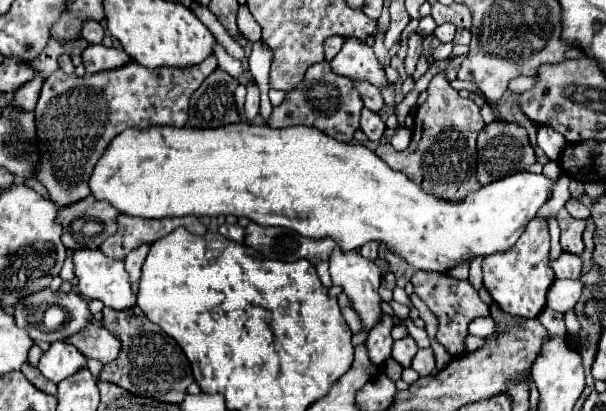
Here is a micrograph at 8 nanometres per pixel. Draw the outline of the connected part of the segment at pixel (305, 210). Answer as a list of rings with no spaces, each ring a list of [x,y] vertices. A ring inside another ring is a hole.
[[[239,122],[239,124],[229,124],[229,126],[221,126],[221,128],[173,128],[173,126],[149,126],[149,128],[129,128],[123,130],[123,134],[117,134],[109,146],[105,148],[103,156],[99,158],[97,166],[91,172],[89,178],[89,188],[91,188],[91,196],[99,202],[109,202],[115,210],[119,210],[121,214],[127,216],[139,216],[139,218],[181,218],[181,216],[247,216],[249,220],[261,224],[261,226],[283,226],[283,228],[291,228],[303,236],[309,238],[325,238],[331,236],[343,250],[355,250],[361,248],[367,240],[381,240],[387,242],[387,246],[401,254],[413,268],[417,270],[435,270],[435,272],[445,272],[453,266],[457,266],[459,262],[467,260],[467,258],[475,258],[475,256],[487,256],[499,250],[507,250],[509,246],[513,246],[517,242],[517,238],[523,234],[525,226],[535,218],[535,214],[539,212],[539,208],[551,198],[553,188],[557,186],[559,178],[551,180],[547,178],[543,172],[541,174],[533,174],[533,172],[517,172],[513,176],[501,178],[497,182],[491,182],[489,186],[481,186],[477,192],[467,194],[465,200],[451,204],[447,200],[441,200],[437,196],[425,194],[415,182],[411,182],[405,174],[391,170],[381,158],[377,158],[375,152],[371,152],[369,148],[365,148],[363,144],[345,144],[345,142],[337,142],[335,138],[327,136],[325,132],[317,130],[317,128],[309,128],[309,126],[289,126],[289,128],[271,128],[271,126],[255,126],[249,122]]]

